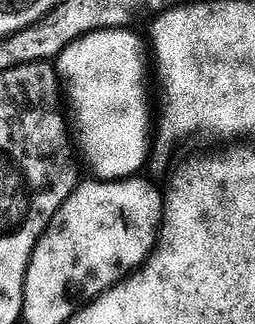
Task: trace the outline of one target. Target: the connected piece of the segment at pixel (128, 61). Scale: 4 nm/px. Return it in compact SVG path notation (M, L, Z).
M127 30L91 32L73 41L58 56L57 75L62 95L73 117L73 132L77 137L78 151L85 164L85 159L87 159L88 166L99 175L96 177L103 182L114 182L142 173L139 171L142 170L143 163L146 165L149 160L149 141L153 136L153 118L151 122L137 44Z

